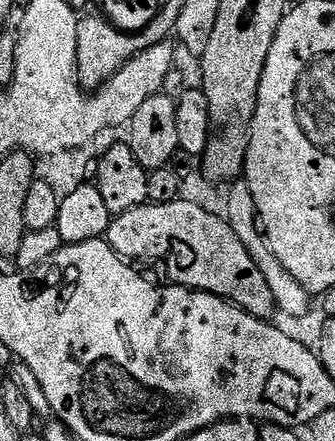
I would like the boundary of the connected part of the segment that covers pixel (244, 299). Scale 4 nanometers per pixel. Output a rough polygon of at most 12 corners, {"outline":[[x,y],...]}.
{"outline":[[137,206],[104,235],[171,283],[269,319],[272,288],[225,218]]}

